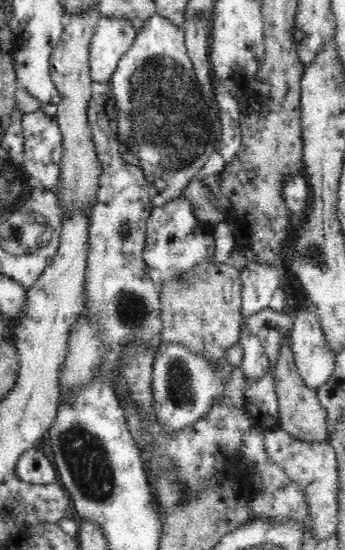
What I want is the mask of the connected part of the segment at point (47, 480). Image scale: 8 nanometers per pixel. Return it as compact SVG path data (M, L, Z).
M39 448L24 452L16 464L16 475L36 488L54 486L59 479L53 463Z

